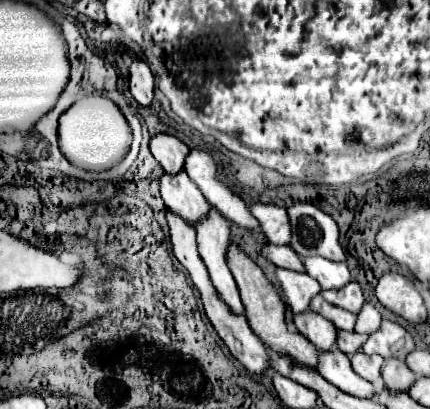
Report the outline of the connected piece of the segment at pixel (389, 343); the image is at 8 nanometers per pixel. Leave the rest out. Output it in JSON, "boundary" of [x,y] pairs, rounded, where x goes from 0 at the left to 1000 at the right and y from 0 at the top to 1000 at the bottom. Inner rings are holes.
{"boundary":[[[888,778],[884,807],[856,822],[842,856],[851,866],[884,866],[888,875],[940,875],[949,861],[963,856],[963,826],[926,787]]]}

